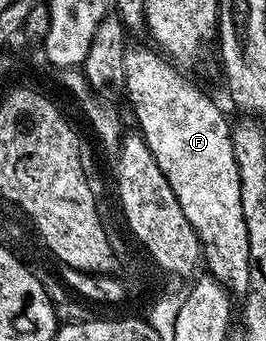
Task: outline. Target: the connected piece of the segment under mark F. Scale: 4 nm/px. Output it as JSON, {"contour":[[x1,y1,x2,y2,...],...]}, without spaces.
{"contour":[[136,42,126,44,125,57,123,58,123,67,127,70,124,95,126,97,129,96,130,102,133,103,133,116,137,119,138,126,141,127,138,128,139,135,147,142,155,162,159,162,159,170,163,170,163,178,167,178,175,198,179,198,179,206,183,206,183,214,187,214,187,222,191,222,191,226,199,238,204,267,209,267,209,270,207,270,208,275,217,280,228,293,236,294,237,292,237,294,244,294,249,285,249,235,247,234,247,222,243,222,243,202,241,201,241,191,239,190,239,166,235,162,235,154,231,150,231,120,225,117,224,110,203,89,196,88,185,77,188,75,184,71,178,70,168,59,163,58,160,51,154,50,148,43,146,44,136,44]]}

